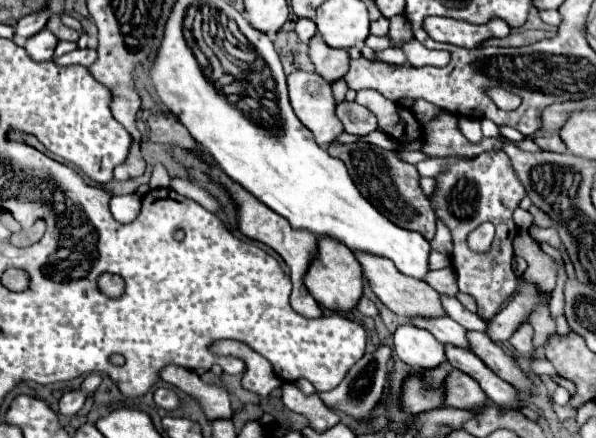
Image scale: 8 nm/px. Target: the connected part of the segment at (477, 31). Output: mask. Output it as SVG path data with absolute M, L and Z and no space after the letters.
M426 17L422 21L422 27L434 41L444 41L460 47L478 47L488 37L506 37L510 33L508 23L504 23L500 17L492 17L482 25L450 17Z

